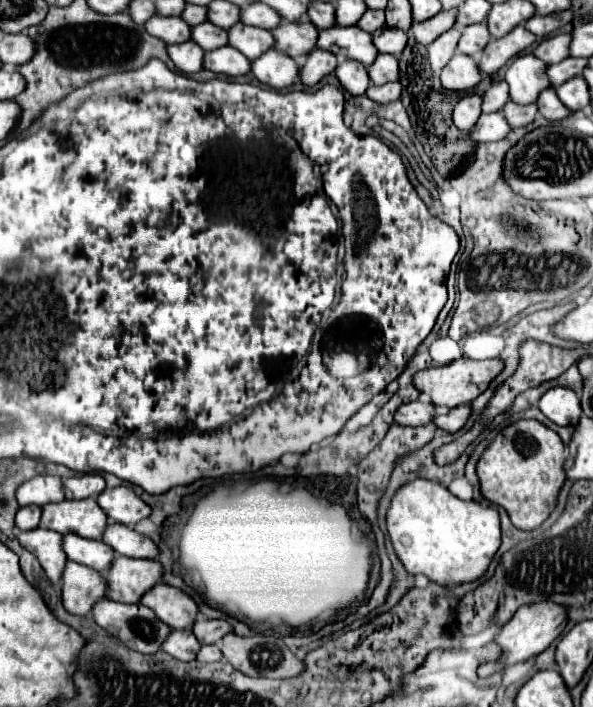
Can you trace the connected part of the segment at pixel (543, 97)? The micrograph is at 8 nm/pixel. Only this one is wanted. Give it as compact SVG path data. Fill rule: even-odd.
M552 88L544 90L544 92L538 96L536 106L538 106L538 112L540 112L544 118L552 120L552 122L564 120L564 118L568 118L568 116L572 114L572 112L566 110L566 106L556 98L556 92L554 92Z

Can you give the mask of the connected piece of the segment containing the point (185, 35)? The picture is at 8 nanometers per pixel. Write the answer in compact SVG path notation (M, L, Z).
M156 16L156 18L150 18L144 28L156 36L156 38L162 38L166 44L180 44L180 42L186 42L190 40L190 26L182 20L182 18L176 18L176 16Z

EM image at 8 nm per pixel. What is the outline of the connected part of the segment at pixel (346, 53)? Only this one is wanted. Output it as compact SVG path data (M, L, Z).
M332 26L332 28L320 30L318 48L330 50L336 56L342 56L342 58L358 60L366 68L378 56L376 46L372 44L372 36L358 26L348 26L348 28Z

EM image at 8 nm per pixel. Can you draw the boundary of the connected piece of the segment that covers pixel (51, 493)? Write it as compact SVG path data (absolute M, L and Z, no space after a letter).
M36 476L28 482L24 482L18 490L16 490L16 498L20 506L46 506L50 502L62 502L64 494L62 494L62 480L58 476Z

